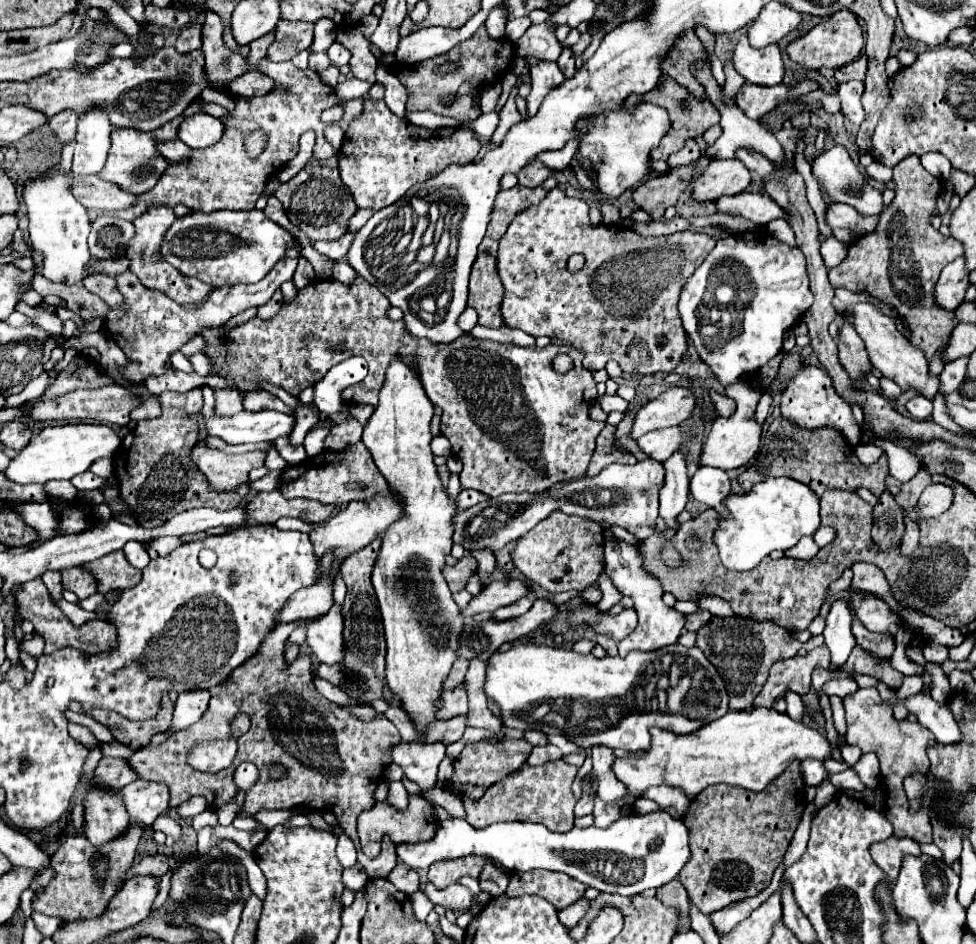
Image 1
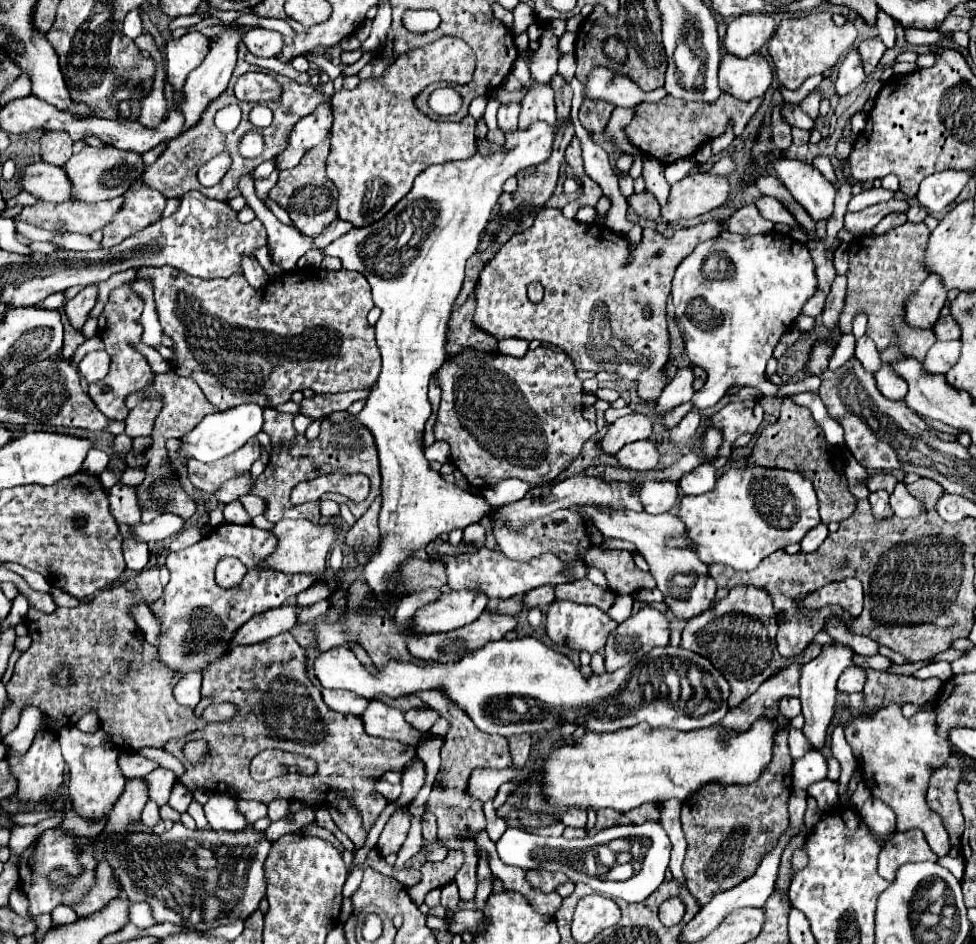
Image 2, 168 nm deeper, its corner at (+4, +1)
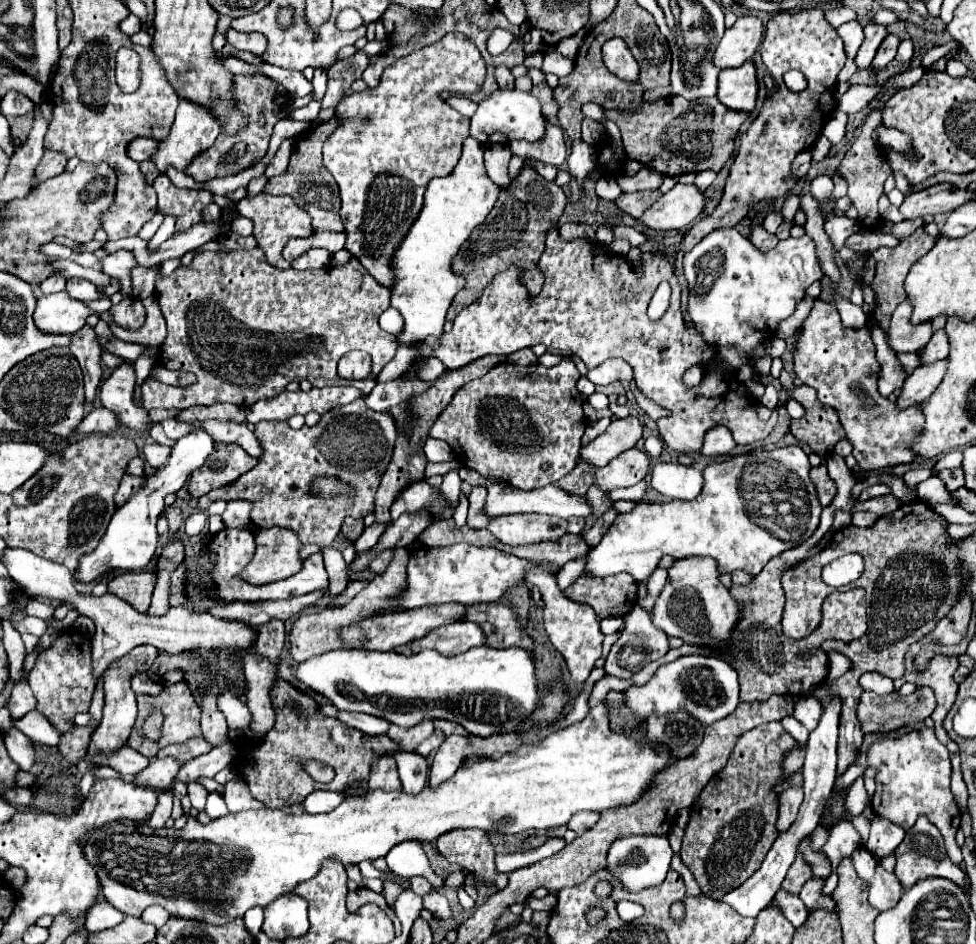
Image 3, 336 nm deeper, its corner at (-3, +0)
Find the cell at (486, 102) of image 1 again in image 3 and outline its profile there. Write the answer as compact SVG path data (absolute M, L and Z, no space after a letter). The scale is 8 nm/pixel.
M452 95L445 100L452 108L462 115L471 118L478 105L463 95Z

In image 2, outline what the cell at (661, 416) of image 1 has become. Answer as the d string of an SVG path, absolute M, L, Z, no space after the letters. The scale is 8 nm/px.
M631 414L631 416L617 418L613 424L609 424L607 434L599 442L599 448L605 454L613 456L621 446L649 438L653 434L653 422L651 420L653 418L643 416L643 414Z

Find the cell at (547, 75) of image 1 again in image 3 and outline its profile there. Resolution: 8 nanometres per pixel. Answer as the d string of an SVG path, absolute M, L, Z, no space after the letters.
M546 121L546 137L542 141L514 141L510 143L510 149L514 155L520 155L524 159L524 165L530 165L526 159L538 159L542 163L550 163L554 167L560 167L566 161L566 141L564 131L558 125L552 125Z

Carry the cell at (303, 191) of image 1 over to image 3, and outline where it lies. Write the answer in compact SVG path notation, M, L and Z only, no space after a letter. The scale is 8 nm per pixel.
M332 117L330 121L314 125L314 127L308 129L308 133L300 135L296 139L292 157L290 157L290 163L288 163L288 171L280 177L268 179L268 183L264 187L264 193L268 193L268 195L288 195L288 197L292 197L294 203L310 215L314 231L344 231L342 219L340 219L338 185L334 183L334 177L322 165L322 145L334 133L336 127L338 127L338 119Z

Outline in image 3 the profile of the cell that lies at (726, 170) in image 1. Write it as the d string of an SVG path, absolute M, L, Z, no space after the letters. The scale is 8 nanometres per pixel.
M678 183L672 191L664 193L644 215L644 225L652 229L684 229L702 215L708 197L696 185Z

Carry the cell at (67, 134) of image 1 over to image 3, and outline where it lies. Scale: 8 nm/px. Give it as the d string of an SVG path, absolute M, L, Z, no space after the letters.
M46 149L42 163L38 165L38 183L42 183L42 179L50 179L54 175L60 175L66 169L66 163L68 163L68 159L64 153Z

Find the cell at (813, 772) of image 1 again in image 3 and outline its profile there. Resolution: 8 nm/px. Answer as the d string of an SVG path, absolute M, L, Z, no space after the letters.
M874 817L872 819L872 827L870 827L870 839L868 839L868 845L866 849L876 857L876 859L882 859L882 855L888 855L890 851L894 851L902 839L904 839L906 831L900 829L900 825L896 823L890 823L888 819L882 819L882 817Z

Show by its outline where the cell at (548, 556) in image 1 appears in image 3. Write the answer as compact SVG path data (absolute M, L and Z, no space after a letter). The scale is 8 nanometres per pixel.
M506 515L490 519L488 529L506 545L522 547L542 541L558 541L568 531L568 521L550 515Z

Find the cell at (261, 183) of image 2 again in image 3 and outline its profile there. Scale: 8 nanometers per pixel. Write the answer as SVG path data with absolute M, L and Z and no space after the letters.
M286 139L282 143L282 147L278 149L276 157L270 161L270 165L266 167L266 177L276 177L276 175L284 175L286 173L286 167L288 167L288 161L290 161L290 155L292 155L292 149L294 149L294 139Z

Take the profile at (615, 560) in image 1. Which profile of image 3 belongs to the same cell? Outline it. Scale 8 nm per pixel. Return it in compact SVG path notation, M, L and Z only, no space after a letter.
M636 605L626 617L623 617L623 620L624 629L620 631L618 641L610 649L610 655L608 655L606 663L604 663L604 671L606 671L606 675L618 677L618 679L630 679L634 673L638 673L640 669L644 669L648 663L664 657L670 647L668 647L668 635L664 631L660 631L652 623L650 613L644 611L640 605Z

